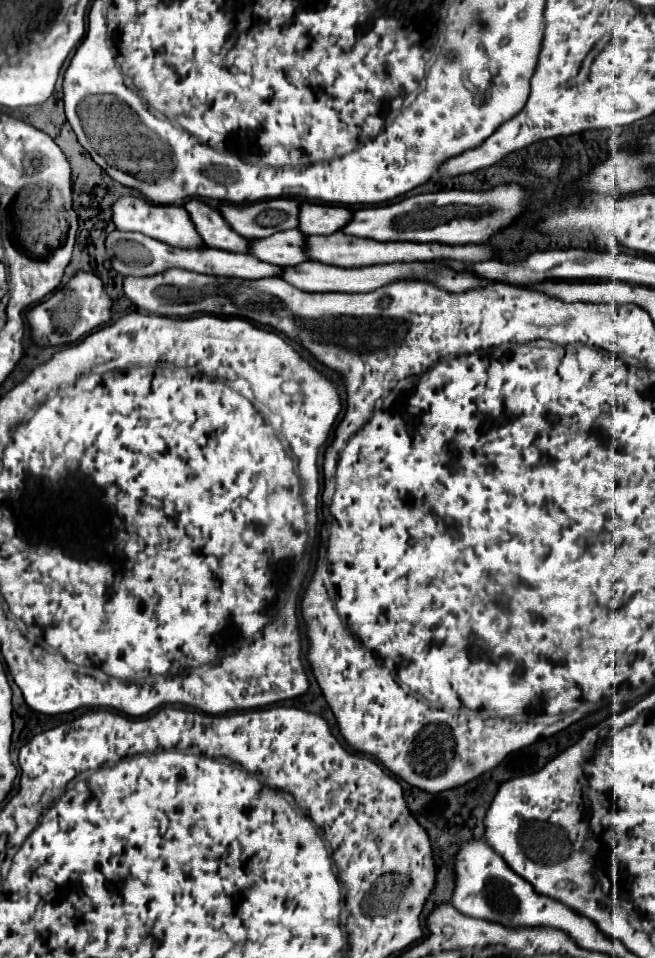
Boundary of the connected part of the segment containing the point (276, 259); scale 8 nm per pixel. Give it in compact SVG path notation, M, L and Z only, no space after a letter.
M300 230L278 232L264 240L252 240L250 254L278 266L308 262L308 256L304 256L304 240L306 240L306 234Z

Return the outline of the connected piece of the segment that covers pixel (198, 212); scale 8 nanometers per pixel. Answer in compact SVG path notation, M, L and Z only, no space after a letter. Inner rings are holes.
M192 198L184 204L184 208L190 212L192 220L196 222L196 228L200 230L202 240L210 248L218 250L228 250L228 252L238 252L238 254L248 254L248 240L244 236L232 232L228 228L226 220L220 216L218 208L210 206L204 200Z

